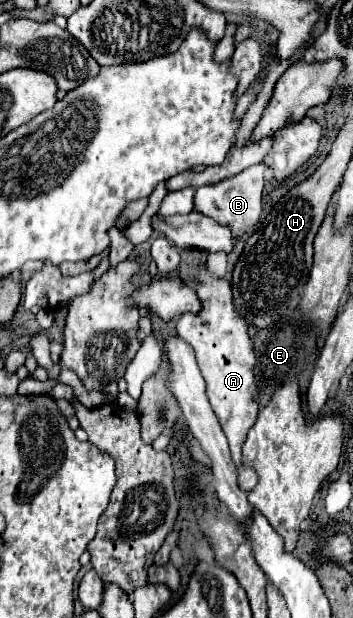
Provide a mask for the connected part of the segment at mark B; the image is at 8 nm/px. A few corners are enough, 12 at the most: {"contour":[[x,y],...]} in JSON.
{"contour":[[264,163],[196,189],[194,209],[236,239],[262,213]]}

